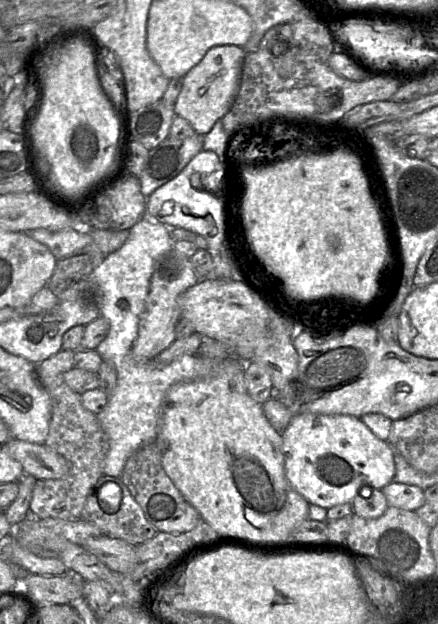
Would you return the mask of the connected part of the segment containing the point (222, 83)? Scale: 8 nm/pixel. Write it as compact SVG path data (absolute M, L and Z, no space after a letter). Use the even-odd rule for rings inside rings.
M221 45L211 48L203 59L182 78L183 87L174 106L176 116L185 118L196 133L207 135L215 123L228 113L237 97L246 56L246 49L236 45Z

